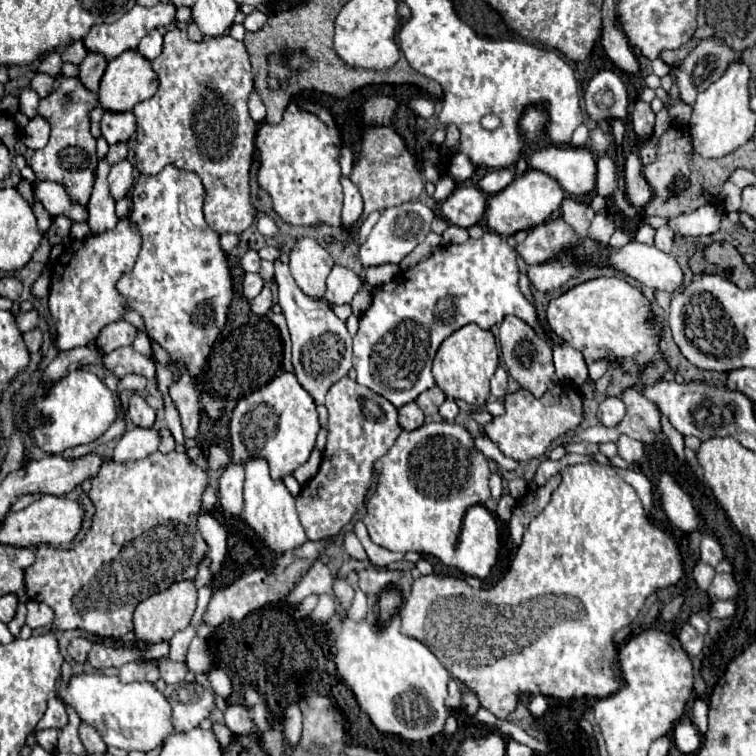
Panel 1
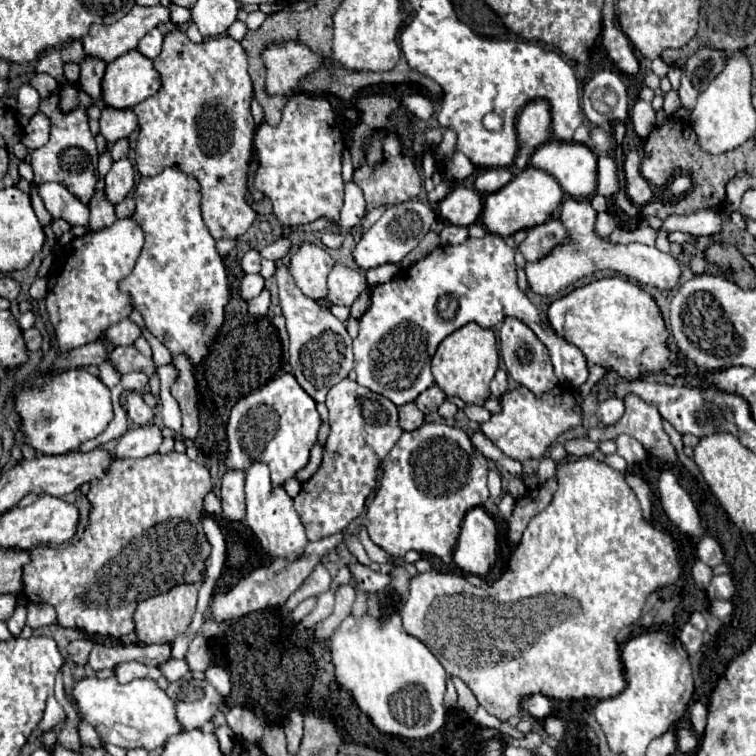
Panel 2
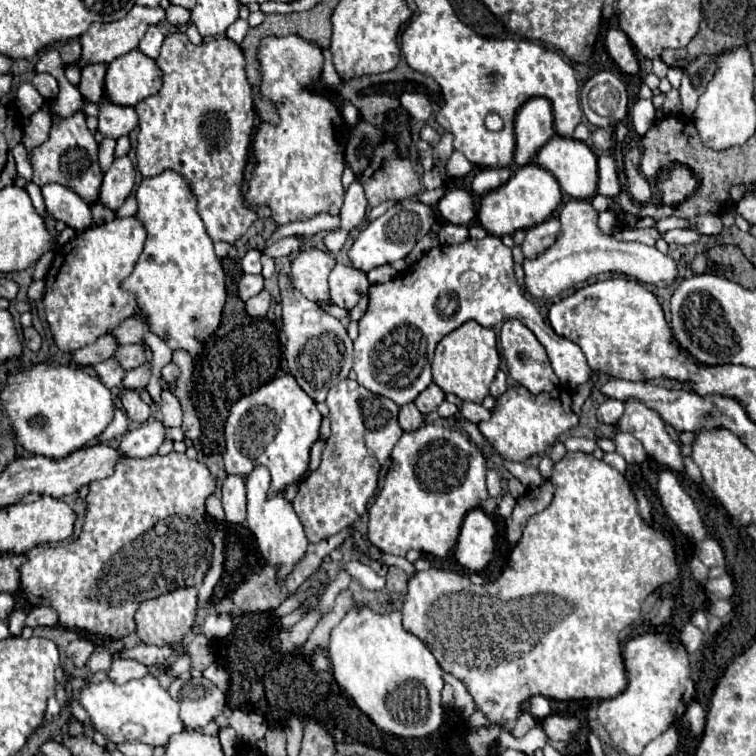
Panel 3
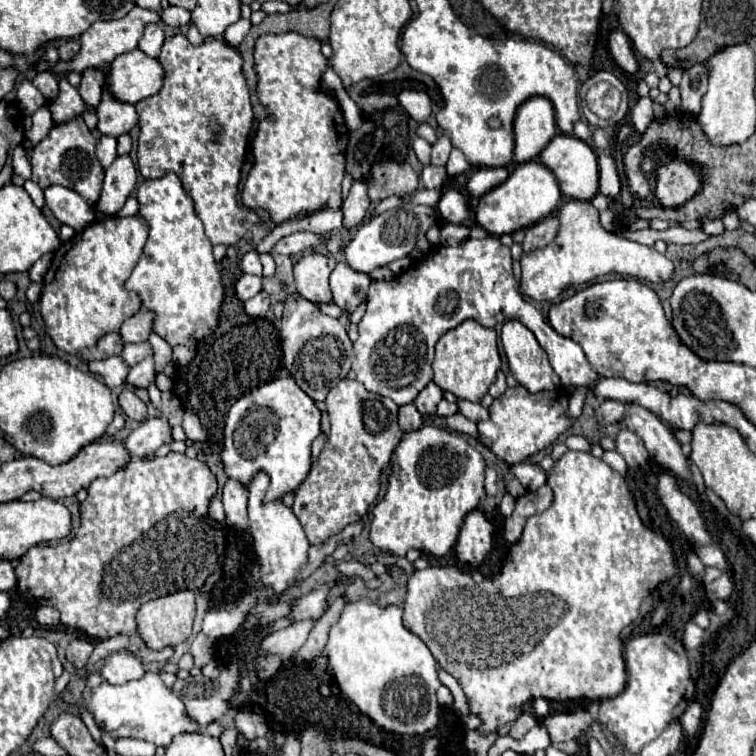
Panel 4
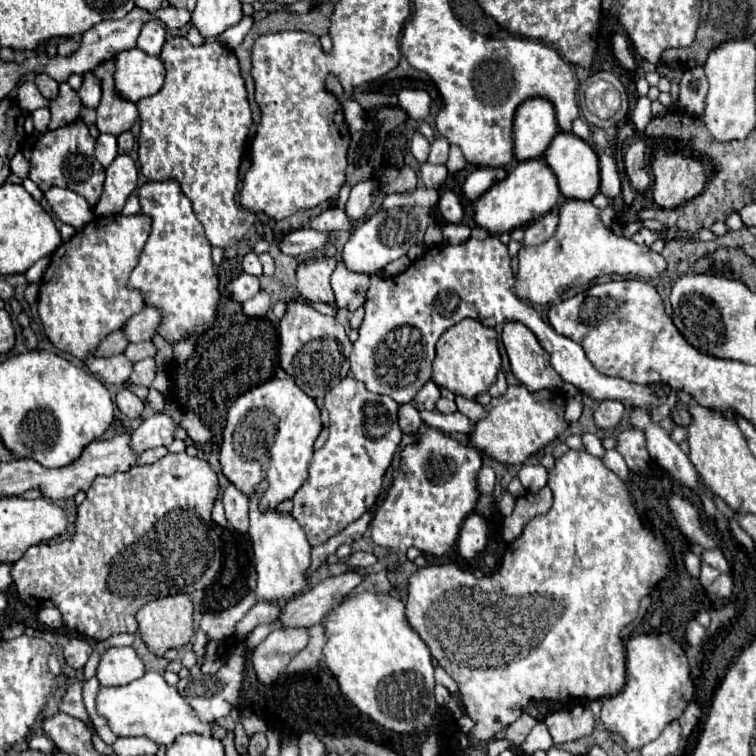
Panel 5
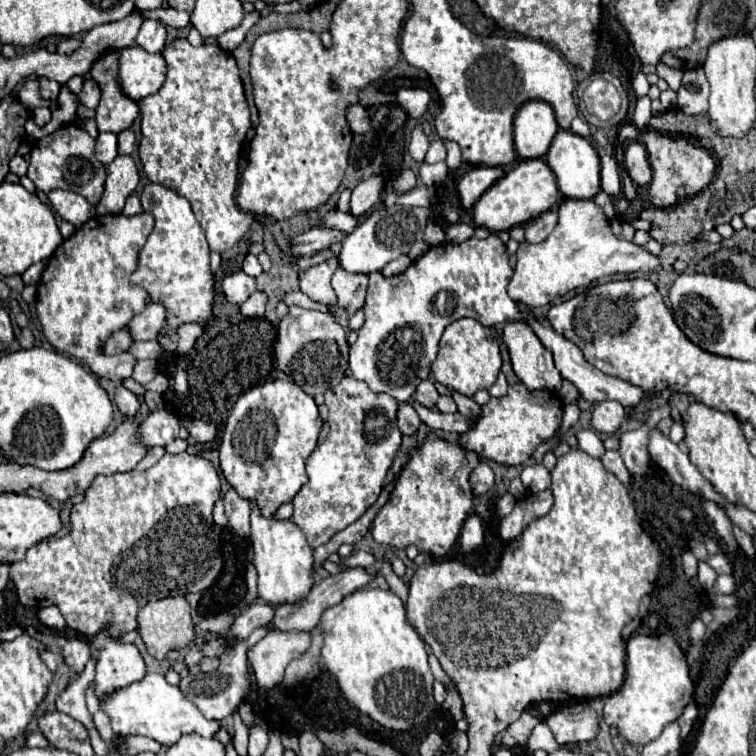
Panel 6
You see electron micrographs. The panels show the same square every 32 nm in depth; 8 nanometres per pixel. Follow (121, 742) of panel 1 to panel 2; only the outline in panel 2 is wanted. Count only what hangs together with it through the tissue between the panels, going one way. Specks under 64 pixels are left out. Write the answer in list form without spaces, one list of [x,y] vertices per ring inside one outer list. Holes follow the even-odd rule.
[[[92,676],[80,680],[74,686],[72,696],[78,702],[86,722],[96,728],[102,740],[120,748],[144,746],[148,750],[154,750],[158,746],[164,746],[172,734],[178,734],[182,730],[176,718],[176,702],[156,684],[156,680],[150,678],[118,684],[116,678],[98,680],[96,676]]]

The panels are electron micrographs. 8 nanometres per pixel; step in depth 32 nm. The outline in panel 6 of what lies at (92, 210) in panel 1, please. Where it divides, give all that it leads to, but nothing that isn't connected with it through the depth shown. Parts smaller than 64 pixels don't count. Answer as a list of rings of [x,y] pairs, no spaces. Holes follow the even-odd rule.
[[[100,132],[96,138],[96,158],[108,166],[118,156],[118,136],[114,132]]]

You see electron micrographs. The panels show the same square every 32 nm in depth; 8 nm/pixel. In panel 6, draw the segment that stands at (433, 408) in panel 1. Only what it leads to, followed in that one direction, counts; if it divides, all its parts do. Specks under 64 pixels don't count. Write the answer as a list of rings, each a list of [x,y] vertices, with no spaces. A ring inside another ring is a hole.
[[[424,380],[424,382],[420,382],[418,384],[418,388],[416,388],[416,392],[414,392],[414,400],[418,400],[422,406],[426,406],[426,408],[432,408],[434,404],[436,404],[436,400],[438,400],[438,390],[436,390],[436,386],[432,384],[432,380]]]

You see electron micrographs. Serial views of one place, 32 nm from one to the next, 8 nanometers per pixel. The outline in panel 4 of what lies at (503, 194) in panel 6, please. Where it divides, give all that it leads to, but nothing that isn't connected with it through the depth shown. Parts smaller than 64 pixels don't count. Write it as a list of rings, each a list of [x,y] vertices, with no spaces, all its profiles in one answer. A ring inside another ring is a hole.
[[[530,160],[518,164],[510,176],[504,180],[504,186],[496,186],[488,190],[476,206],[476,222],[486,228],[494,236],[512,234],[516,230],[528,228],[538,220],[546,218],[560,202],[560,188],[554,174],[540,162]]]

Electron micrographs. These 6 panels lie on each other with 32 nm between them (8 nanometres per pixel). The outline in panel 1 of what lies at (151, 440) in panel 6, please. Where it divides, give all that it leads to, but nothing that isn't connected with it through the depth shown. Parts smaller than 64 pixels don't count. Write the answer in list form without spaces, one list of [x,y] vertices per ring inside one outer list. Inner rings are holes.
[[[132,428],[116,444],[112,460],[128,462],[140,460],[156,452],[160,444],[160,432],[156,428]]]

